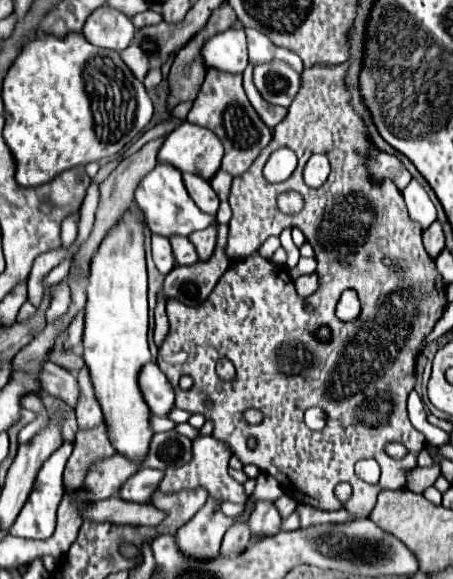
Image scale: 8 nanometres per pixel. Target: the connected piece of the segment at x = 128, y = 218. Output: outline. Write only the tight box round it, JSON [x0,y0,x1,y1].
[84,211,150,467]

